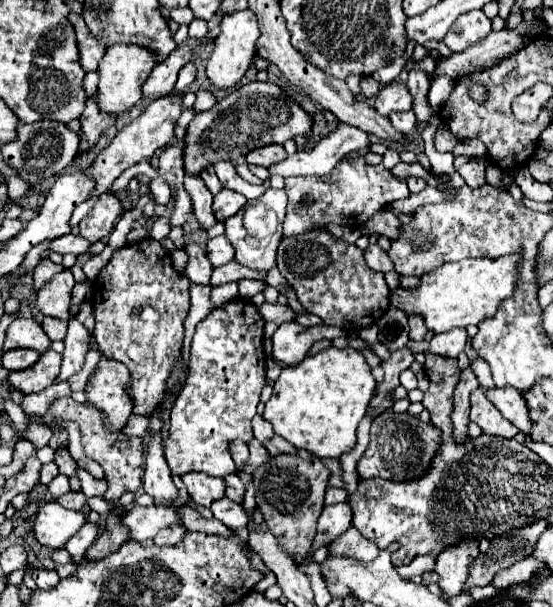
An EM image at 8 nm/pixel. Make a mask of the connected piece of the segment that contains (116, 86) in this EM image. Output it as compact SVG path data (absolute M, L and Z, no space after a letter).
M115 44L107 48L105 56L101 58L97 72L99 72L99 82L97 82L97 104L105 114L121 114L127 112L131 106L137 104L141 98L141 86L147 80L155 66L155 56L149 50L143 50L141 46L133 44Z

